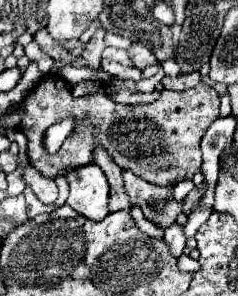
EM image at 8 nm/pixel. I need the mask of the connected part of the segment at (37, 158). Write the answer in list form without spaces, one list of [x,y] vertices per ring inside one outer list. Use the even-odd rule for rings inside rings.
[[[44,74],[42,80],[28,90],[20,106],[24,112],[16,128],[28,138],[26,154],[30,164],[44,176],[58,178],[70,170],[92,164],[92,150],[102,146],[122,170],[132,170],[136,176],[158,186],[174,186],[180,180],[192,178],[200,168],[200,140],[220,114],[220,96],[212,86],[198,84],[184,92],[162,90],[162,96],[152,104],[124,106],[116,104],[106,94],[76,98],[68,82],[56,74]],[[64,118],[74,120],[74,130],[56,154],[48,154],[44,148],[46,128]]]

